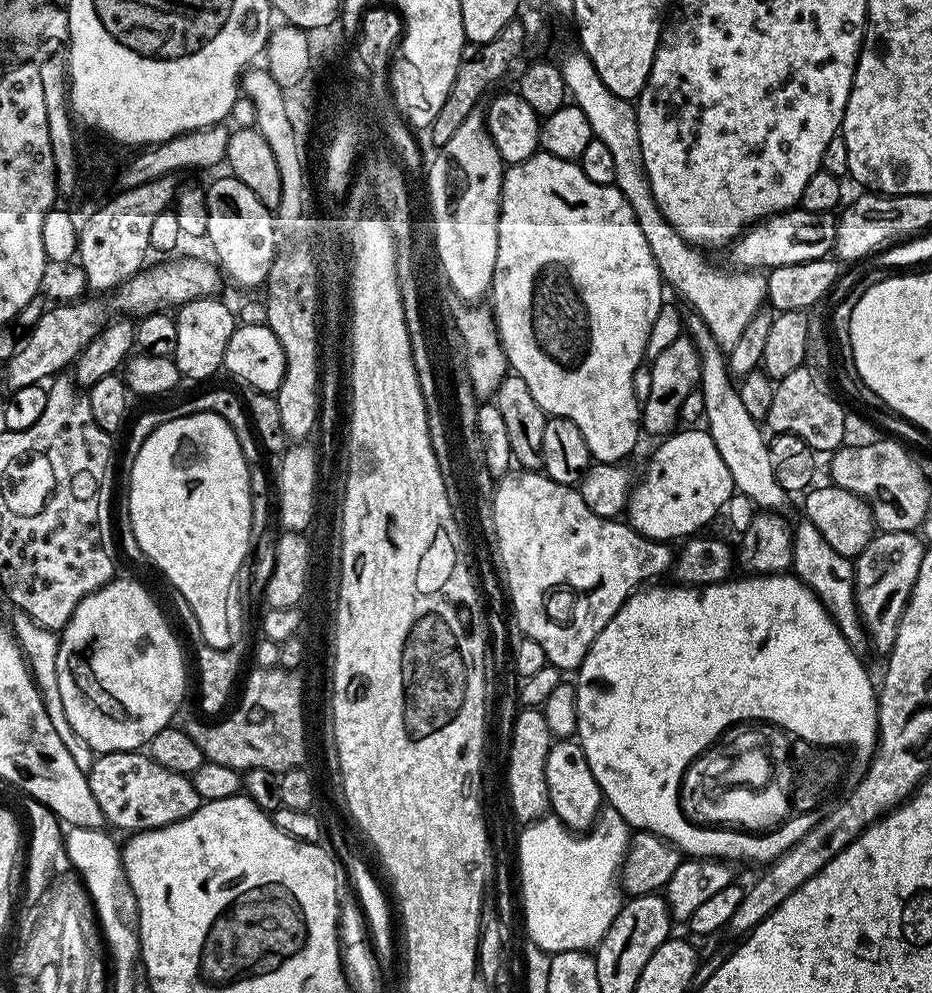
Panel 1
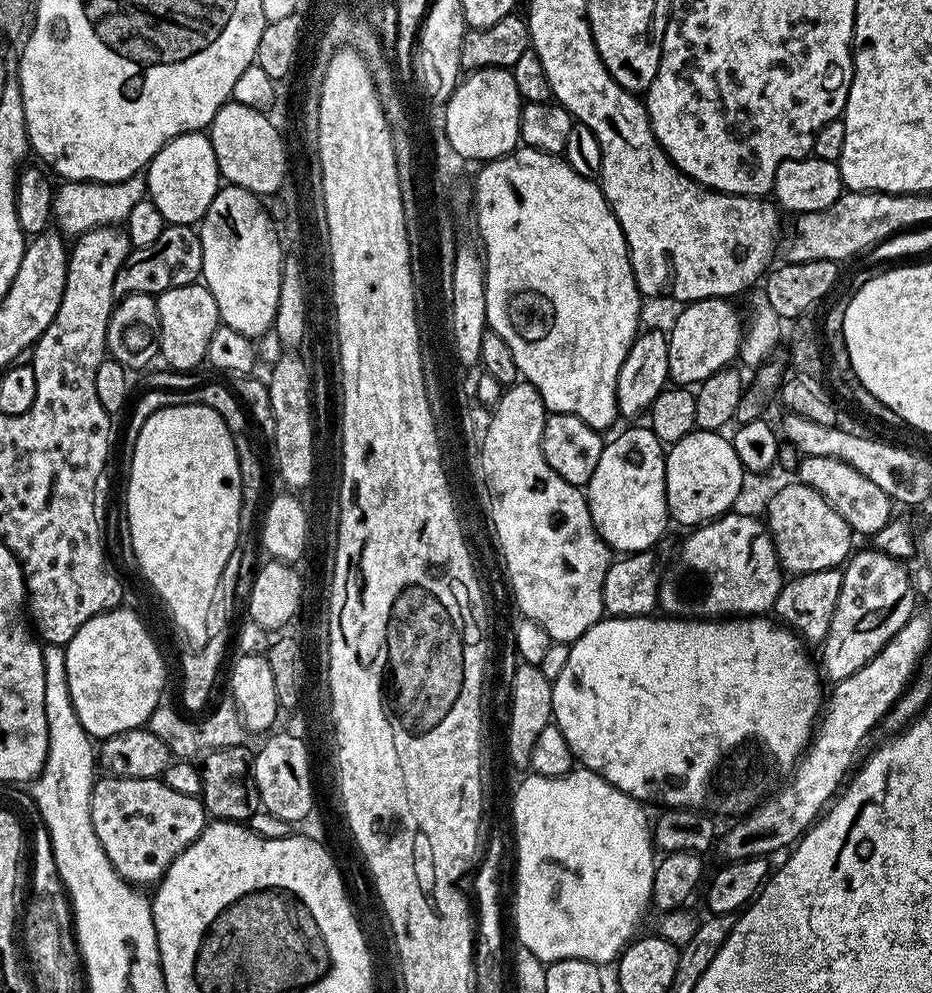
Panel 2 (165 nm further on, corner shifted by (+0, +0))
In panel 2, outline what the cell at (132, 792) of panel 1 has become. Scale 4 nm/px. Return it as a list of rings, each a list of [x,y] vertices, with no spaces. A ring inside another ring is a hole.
[[[111,774],[92,785],[90,818],[106,858],[110,858],[119,876],[133,886],[159,884],[174,858],[199,838],[206,823],[200,796],[178,794],[160,778],[147,780]]]

